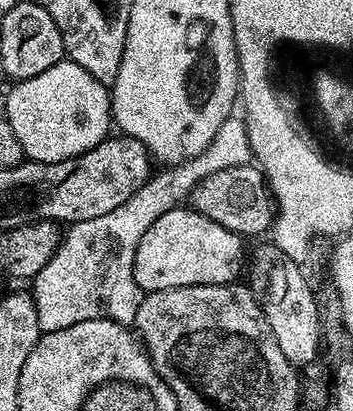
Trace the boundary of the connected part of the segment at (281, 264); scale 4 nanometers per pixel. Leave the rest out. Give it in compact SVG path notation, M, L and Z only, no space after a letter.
M267 242L256 250L252 260L250 257L249 272L250 268L251 293L257 298L265 318L269 318L277 346L281 346L285 358L289 358L296 369L303 370L306 364L314 362L319 352L319 304L306 274L299 269L302 268L300 261L281 254L274 242Z

